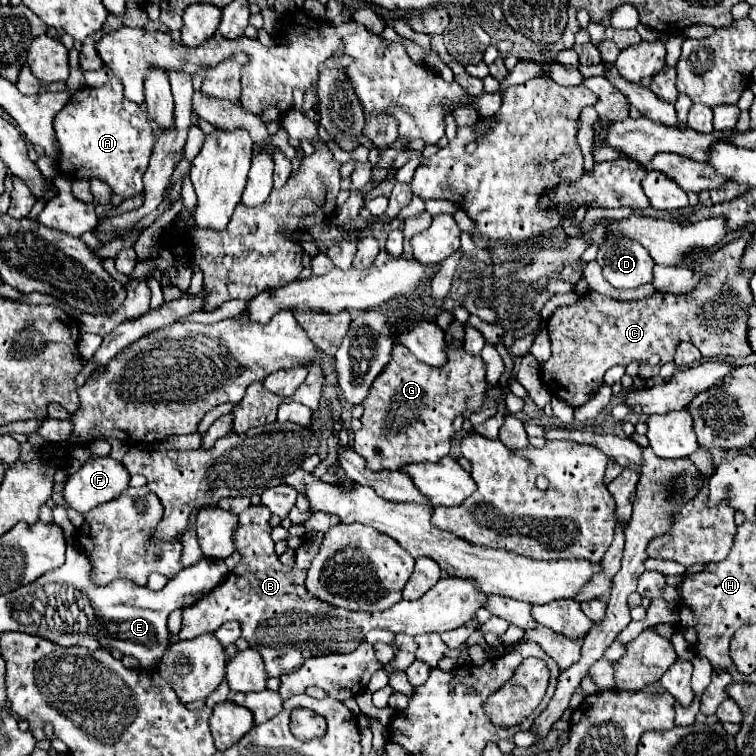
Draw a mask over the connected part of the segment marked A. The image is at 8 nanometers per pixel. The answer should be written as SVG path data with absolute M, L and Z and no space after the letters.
M112 78L108 84L100 88L82 88L74 92L70 102L54 118L54 130L60 144L58 166L60 170L64 170L64 174L70 180L100 178L110 184L114 194L120 194L124 198L142 194L142 176L146 172L146 166L154 148L154 134L152 134L152 128L148 124L144 110L138 104L124 98L124 86L118 78Z

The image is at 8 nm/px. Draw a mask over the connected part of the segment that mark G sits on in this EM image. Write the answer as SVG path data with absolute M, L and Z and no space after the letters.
M396 344L392 350L392 358L388 366L378 374L372 382L370 394L364 398L364 416L362 428L354 434L354 450L366 460L368 470L400 470L404 462L438 462L442 456L450 452L452 436L454 436L454 418L464 410L476 412L482 406L486 394L486 368L480 356L470 356L462 348L448 348L448 362L442 368L432 368L420 362L410 350Z

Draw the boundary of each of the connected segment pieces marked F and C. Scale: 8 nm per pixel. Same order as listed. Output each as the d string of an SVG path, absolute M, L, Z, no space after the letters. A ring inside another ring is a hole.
M110 456L90 458L74 472L64 488L64 498L70 508L84 514L94 506L118 498L130 484L130 474L120 460Z
M750 234L728 242L712 256L698 258L690 268L710 272L710 278L696 286L690 294L674 296L656 292L646 300L620 302L602 294L588 292L576 304L558 308L548 320L548 334L552 340L552 356L542 364L540 378L548 384L550 392L572 408L584 406L592 394L602 386L608 368L630 362L640 364L640 374L652 378L658 368L674 360L680 342L692 342L704 356L726 360L746 358L752 354L746 342L746 308L752 306L748 288L752 274L738 274L738 262ZM658 354L660 364L650 366L648 358Z

